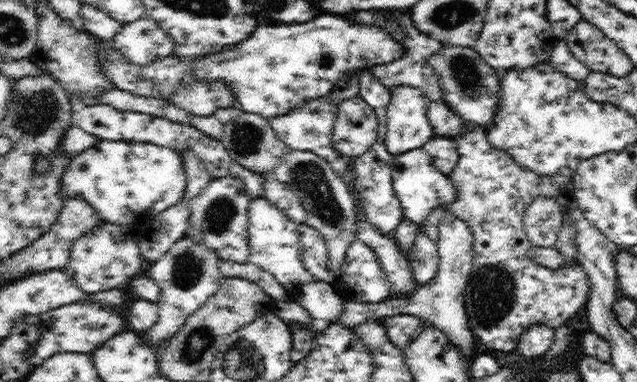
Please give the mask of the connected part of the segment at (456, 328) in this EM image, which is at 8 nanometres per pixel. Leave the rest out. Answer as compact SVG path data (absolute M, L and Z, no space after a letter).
M453 215L443 218L438 227L437 250L439 251L440 265L436 277L432 279L430 283L426 283L424 286L421 285L418 291L408 297L408 299L386 299L386 301L382 301L381 303L363 303L358 300L354 301L345 298L342 316L336 319L336 321L328 321L326 323L317 322L317 327L320 330L326 329L332 325L332 322L338 322L343 327L354 329L362 323L379 322L389 316L414 315L416 318L424 320L430 326L436 327L436 330L444 334L446 338L449 339L449 342L452 343L454 347L457 347L457 350L460 350L460 354L462 354L464 358L472 357L472 355L474 355L472 349L474 349L474 345L478 347L479 343L478 341L474 343L474 332L472 332L471 324L468 323L467 309L464 308L464 295L466 295L466 289L472 273L473 259L475 258L473 254L473 233L471 232L470 226L465 221L462 221L462 219L456 218Z

